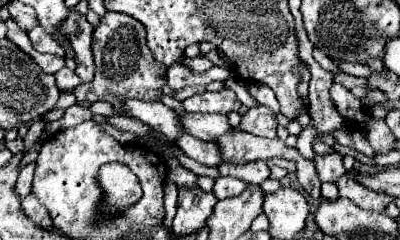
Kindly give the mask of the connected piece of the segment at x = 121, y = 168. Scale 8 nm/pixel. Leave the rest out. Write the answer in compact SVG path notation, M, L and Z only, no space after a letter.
M105 163L99 169L99 185L105 191L105 213L121 213L141 197L137 175L123 163Z

